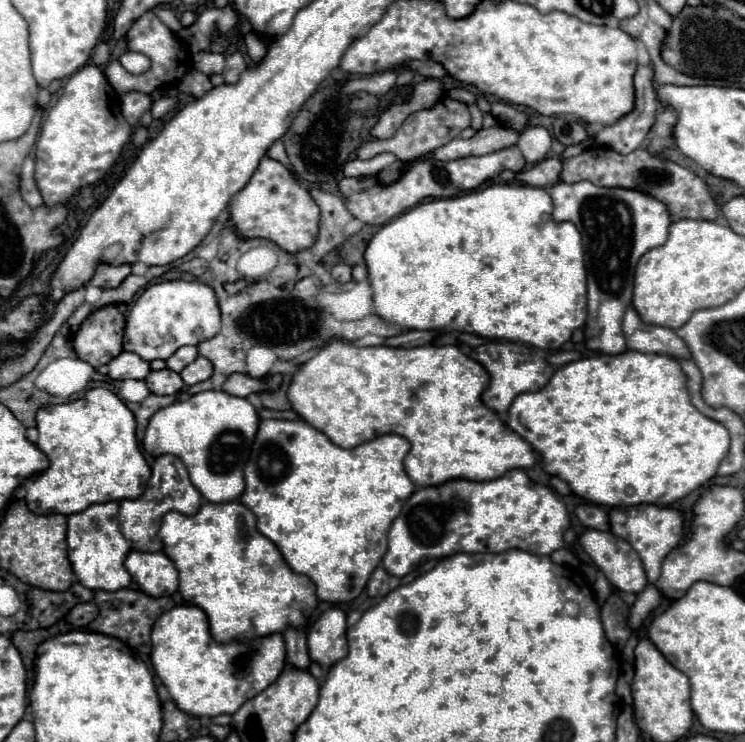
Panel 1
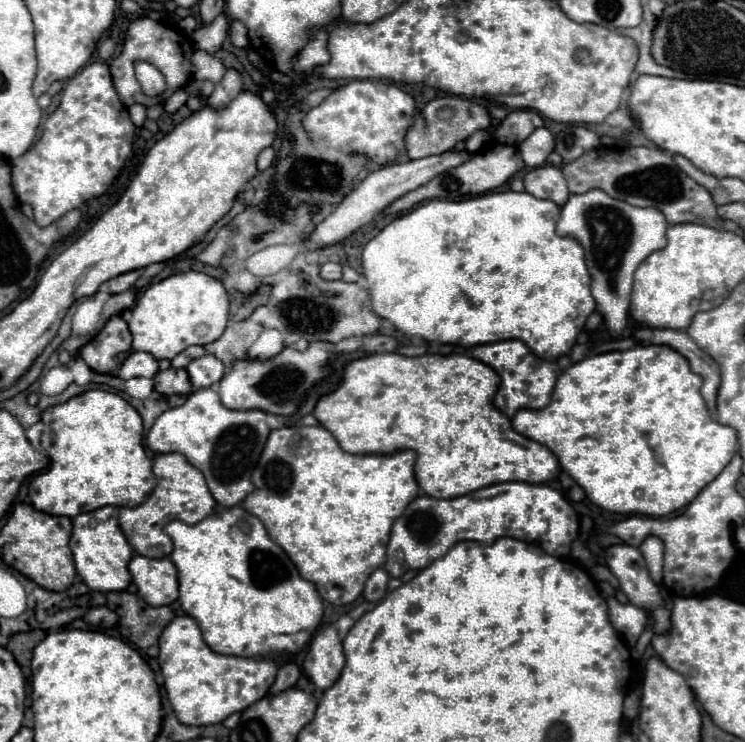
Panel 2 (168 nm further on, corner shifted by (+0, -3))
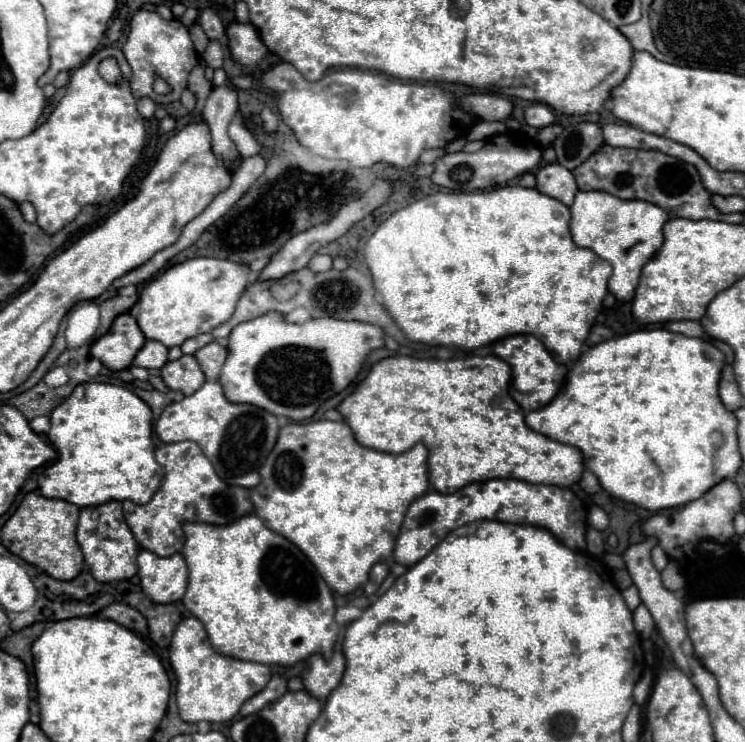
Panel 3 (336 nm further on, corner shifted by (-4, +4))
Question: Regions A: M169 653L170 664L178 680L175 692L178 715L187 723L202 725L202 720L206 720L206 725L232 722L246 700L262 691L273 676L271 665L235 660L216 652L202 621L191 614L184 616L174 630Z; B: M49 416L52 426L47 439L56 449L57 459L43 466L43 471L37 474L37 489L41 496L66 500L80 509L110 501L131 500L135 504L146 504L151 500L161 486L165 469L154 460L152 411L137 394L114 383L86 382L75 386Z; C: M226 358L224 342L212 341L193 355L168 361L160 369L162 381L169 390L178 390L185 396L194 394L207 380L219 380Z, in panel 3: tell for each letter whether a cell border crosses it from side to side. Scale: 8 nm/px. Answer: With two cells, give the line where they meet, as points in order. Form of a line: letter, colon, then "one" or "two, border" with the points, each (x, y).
A: one
B: one
C: two, border (194, 355), (197, 364), (207, 379)

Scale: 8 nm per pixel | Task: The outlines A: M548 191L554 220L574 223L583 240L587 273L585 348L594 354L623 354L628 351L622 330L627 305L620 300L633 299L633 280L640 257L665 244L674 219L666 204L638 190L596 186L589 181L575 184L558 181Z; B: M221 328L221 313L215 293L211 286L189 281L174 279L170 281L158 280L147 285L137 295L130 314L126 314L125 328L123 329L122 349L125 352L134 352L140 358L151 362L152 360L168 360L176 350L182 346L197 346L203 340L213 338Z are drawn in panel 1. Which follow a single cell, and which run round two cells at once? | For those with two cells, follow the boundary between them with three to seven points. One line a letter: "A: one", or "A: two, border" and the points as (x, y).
A: one
B: one

